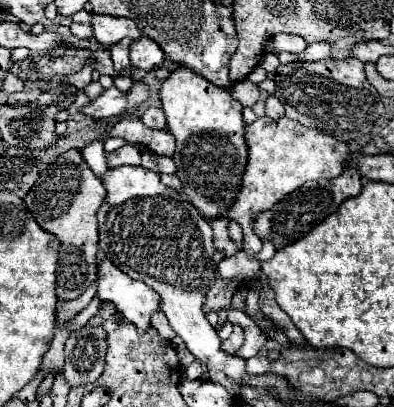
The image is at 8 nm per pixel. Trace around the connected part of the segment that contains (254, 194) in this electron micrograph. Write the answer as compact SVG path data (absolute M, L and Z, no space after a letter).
M267 114L257 118L245 126L245 138L249 146L249 162L243 174L243 188L227 214L231 220L241 224L245 234L253 232L253 220L259 212L269 210L275 202L305 182L319 178L331 180L339 176L347 168L347 160L351 156L349 144L339 142L321 130L305 128L287 116L281 116L279 120L273 120Z

